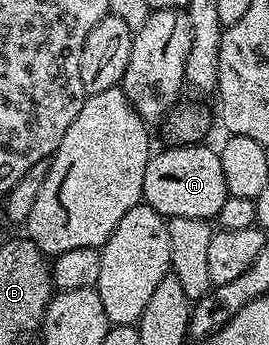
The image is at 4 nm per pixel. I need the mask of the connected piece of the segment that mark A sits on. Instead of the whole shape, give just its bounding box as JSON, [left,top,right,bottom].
[143,143,229,219]

